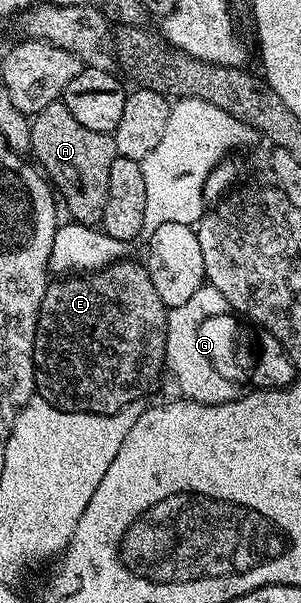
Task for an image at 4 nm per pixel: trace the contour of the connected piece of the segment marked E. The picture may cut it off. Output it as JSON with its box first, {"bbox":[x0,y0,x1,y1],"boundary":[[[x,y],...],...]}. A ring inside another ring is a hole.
{"bbox":[35,259,169,416],"boundary":[[[131,259],[117,260],[90,274],[57,278],[47,285],[35,331],[35,391],[62,412],[115,416],[126,404],[141,399],[165,372],[169,309],[161,302],[146,267]]]}

